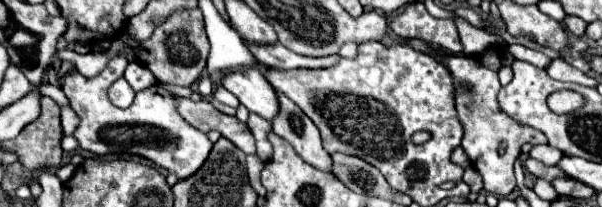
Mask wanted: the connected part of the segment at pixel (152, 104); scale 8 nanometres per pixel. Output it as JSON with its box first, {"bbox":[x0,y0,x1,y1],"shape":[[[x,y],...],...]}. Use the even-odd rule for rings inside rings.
{"bbox":[61,56,213,180],"shape":[[[117,56],[95,78],[85,78],[79,72],[67,74],[63,78],[61,90],[69,98],[71,108],[81,118],[81,124],[73,134],[79,140],[79,148],[89,150],[97,156],[123,154],[123,152],[137,154],[167,168],[169,172],[175,172],[179,180],[191,176],[207,160],[213,142],[207,138],[205,132],[193,130],[193,126],[189,126],[185,118],[177,114],[179,96],[171,94],[159,84],[135,94],[133,104],[125,110],[113,106],[107,96],[107,90],[115,80],[123,76],[127,65],[125,56]]]}

